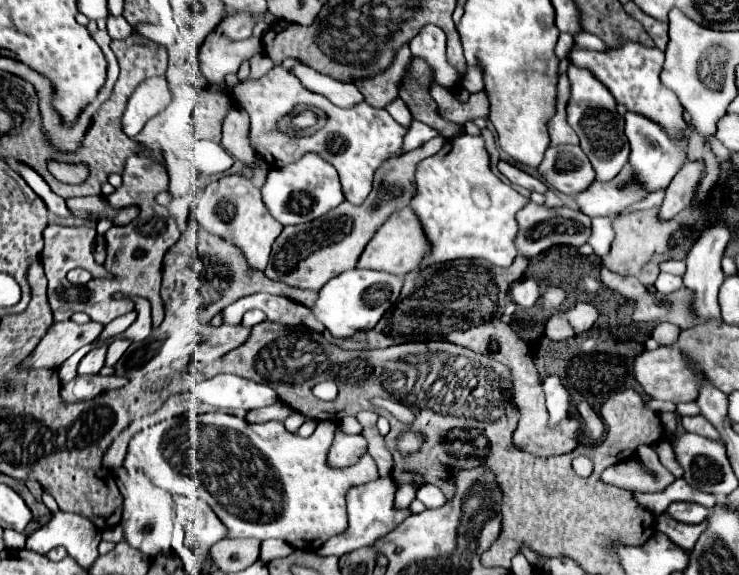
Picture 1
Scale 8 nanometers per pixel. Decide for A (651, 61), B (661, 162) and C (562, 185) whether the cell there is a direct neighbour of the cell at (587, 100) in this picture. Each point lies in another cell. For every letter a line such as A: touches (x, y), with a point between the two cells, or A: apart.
A: touches (598, 79)
B: touches (627, 138)
C: touches (589, 160)

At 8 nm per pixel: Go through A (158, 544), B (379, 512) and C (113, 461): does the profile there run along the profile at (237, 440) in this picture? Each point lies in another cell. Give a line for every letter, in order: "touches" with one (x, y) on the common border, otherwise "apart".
A: touches (143, 472)
B: touches (346, 511)
C: touches (127, 449)

